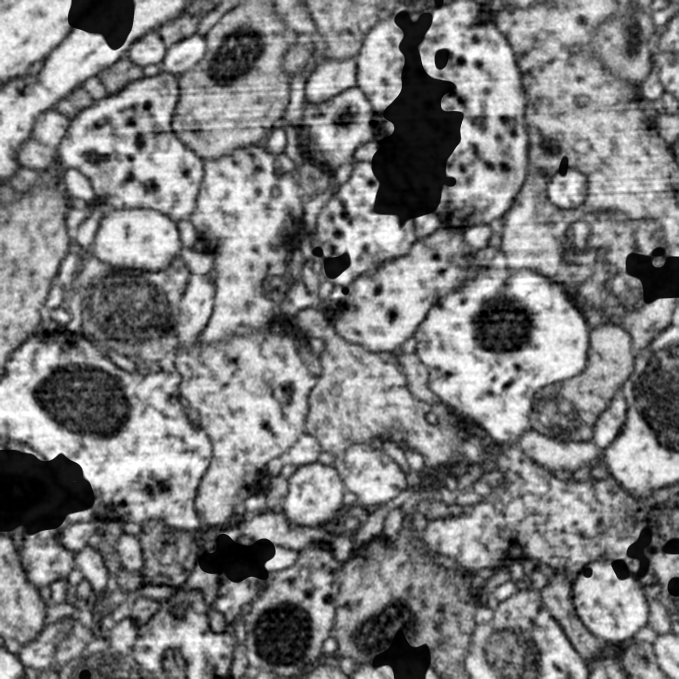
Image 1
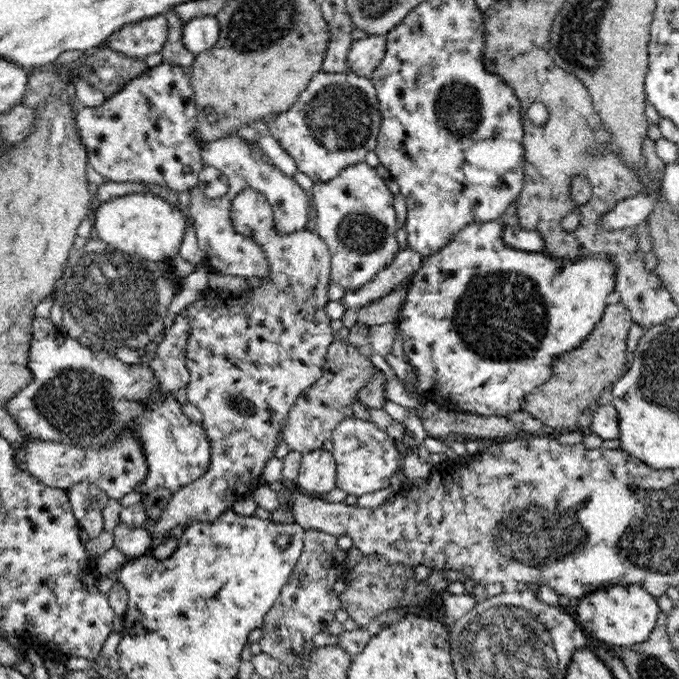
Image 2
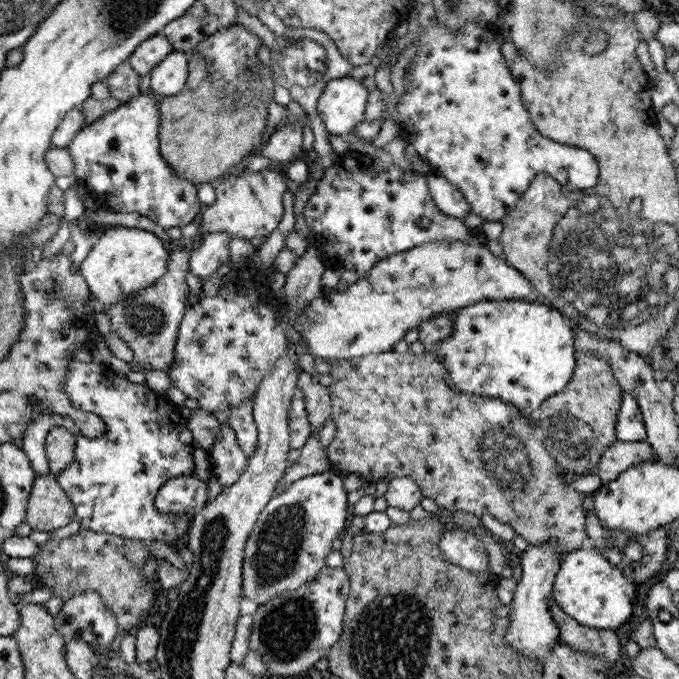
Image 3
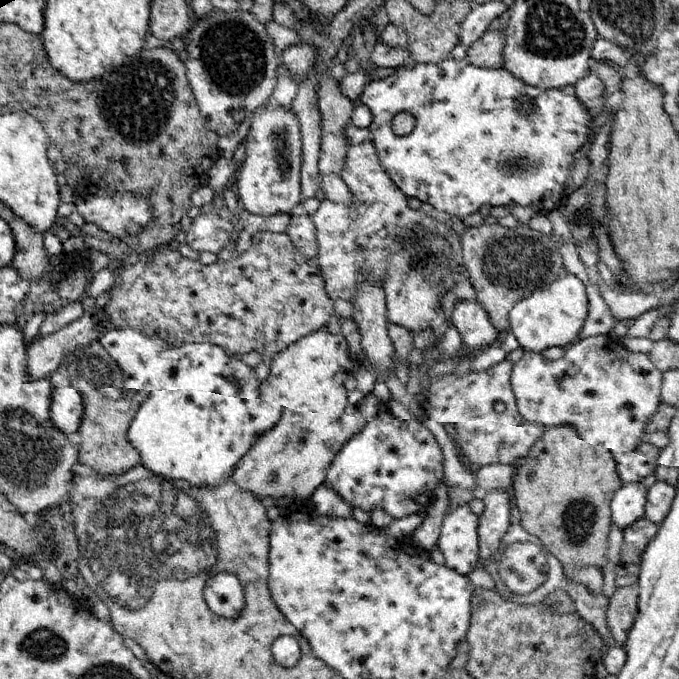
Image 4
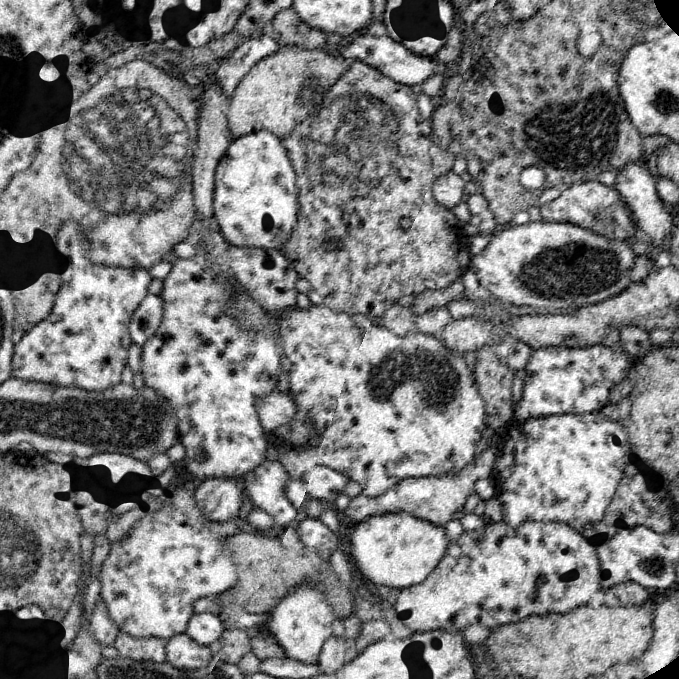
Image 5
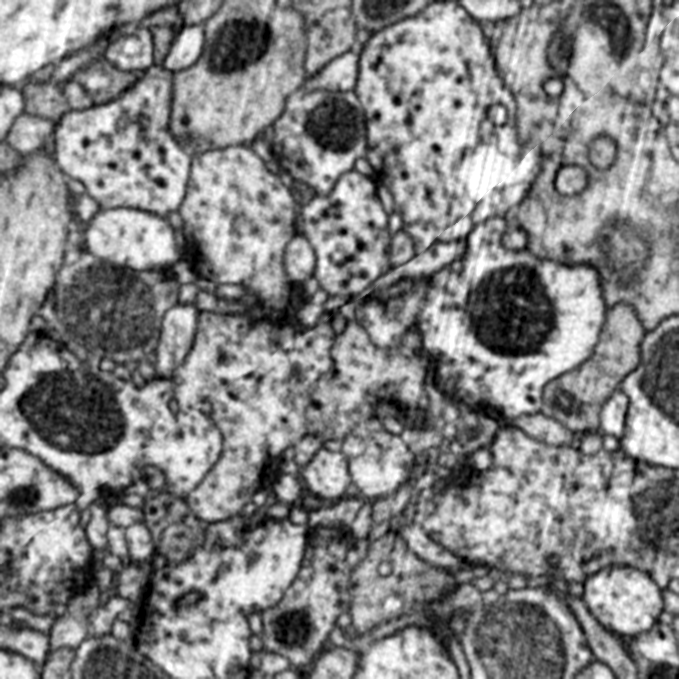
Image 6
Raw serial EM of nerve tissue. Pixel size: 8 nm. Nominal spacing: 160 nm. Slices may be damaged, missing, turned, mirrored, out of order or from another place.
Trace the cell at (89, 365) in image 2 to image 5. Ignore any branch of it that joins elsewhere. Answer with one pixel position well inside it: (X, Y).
(565, 466)

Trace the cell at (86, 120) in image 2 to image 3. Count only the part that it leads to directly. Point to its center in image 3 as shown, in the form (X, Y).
(119, 159)

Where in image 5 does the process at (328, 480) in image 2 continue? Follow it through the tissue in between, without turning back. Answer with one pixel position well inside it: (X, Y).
(544, 264)

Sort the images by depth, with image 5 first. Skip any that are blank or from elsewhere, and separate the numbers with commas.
5, 3, 4, 1, 6, 2

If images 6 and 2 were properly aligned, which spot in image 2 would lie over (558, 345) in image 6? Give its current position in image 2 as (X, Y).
(548, 353)

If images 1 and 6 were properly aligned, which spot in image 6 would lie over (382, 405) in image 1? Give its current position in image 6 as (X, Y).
(392, 397)

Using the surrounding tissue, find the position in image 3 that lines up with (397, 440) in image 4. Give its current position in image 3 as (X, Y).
(349, 232)

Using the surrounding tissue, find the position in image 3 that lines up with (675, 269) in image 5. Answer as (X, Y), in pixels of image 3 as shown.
(224, 656)

